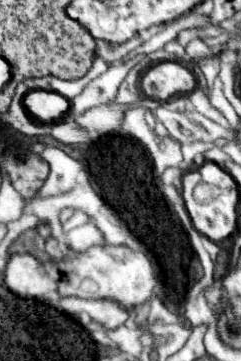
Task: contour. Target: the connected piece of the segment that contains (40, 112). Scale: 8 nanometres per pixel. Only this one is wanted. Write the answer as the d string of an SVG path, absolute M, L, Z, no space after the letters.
M31 91L25 95L25 107L37 121L53 123L67 113L69 101L53 91Z

